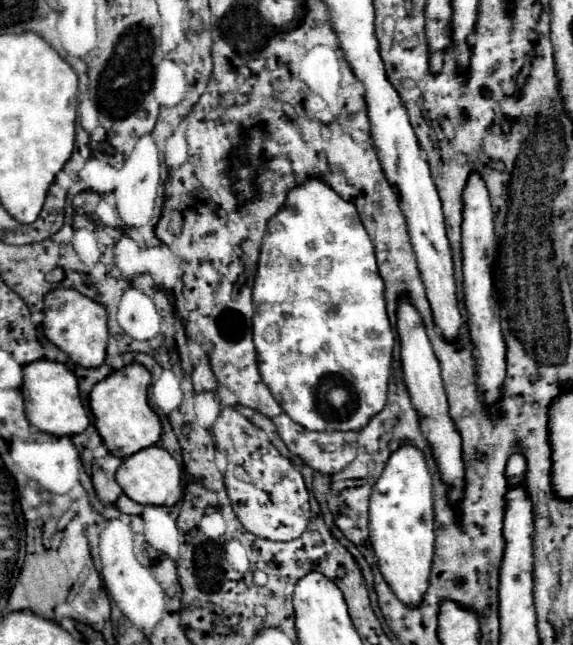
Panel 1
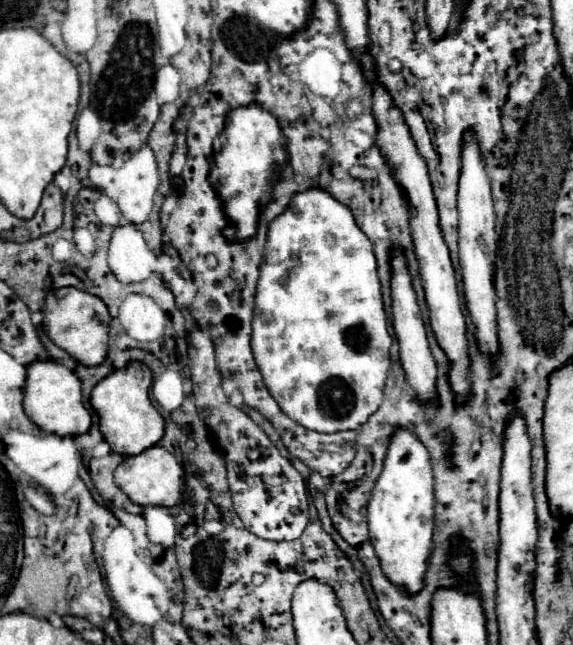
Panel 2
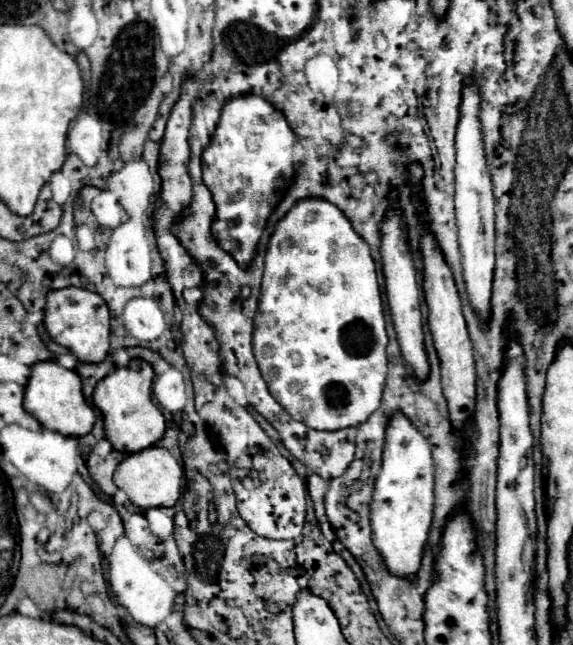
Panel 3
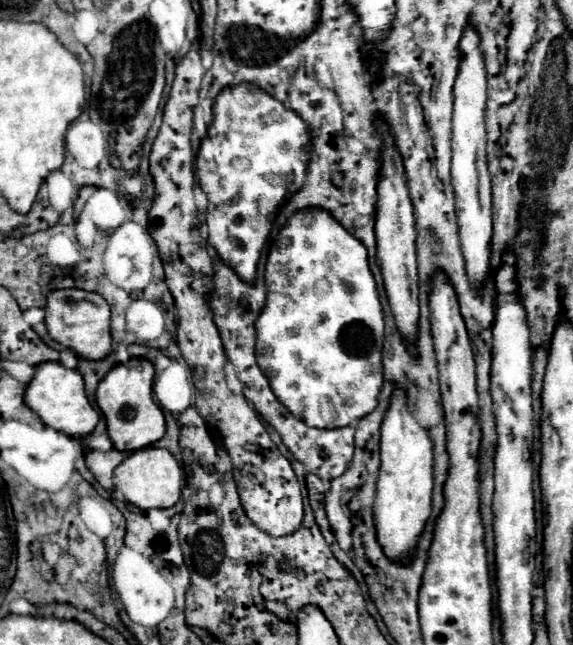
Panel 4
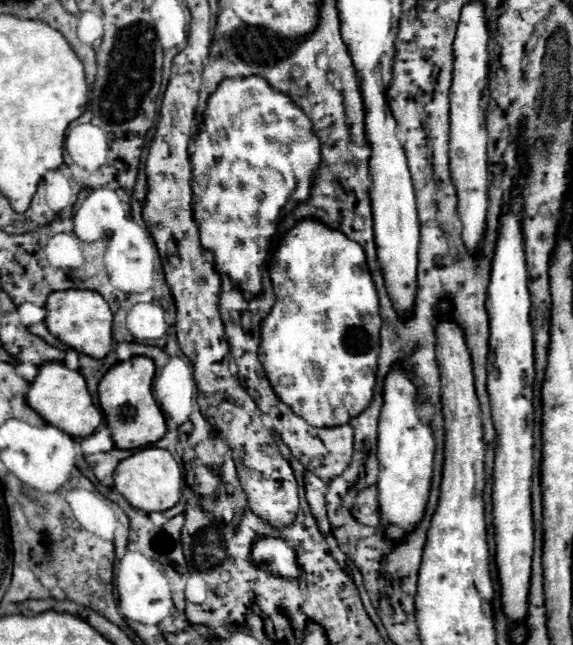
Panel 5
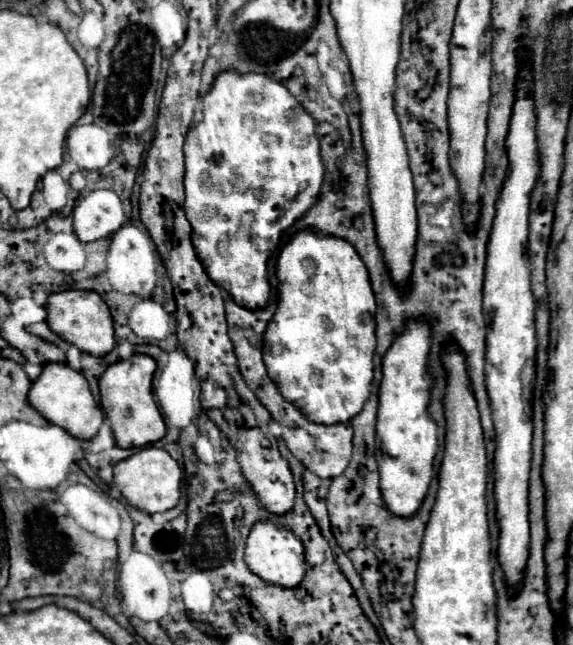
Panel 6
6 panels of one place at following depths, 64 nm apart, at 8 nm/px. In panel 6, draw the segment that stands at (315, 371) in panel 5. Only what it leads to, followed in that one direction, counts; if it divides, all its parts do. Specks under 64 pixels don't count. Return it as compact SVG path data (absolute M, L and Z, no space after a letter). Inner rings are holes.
M304 230L304 232L298 232L282 248L282 252L278 256L278 264L276 264L276 276L280 280L280 286L278 286L278 296L280 296L278 298L278 308L276 308L276 314L270 320L270 324L266 328L266 334L264 334L264 364L268 368L268 376L276 382L280 394L288 402L292 402L308 420L312 420L316 424L348 422L350 418L354 418L362 410L364 402L368 400L368 396L370 396L370 384L372 384L372 370L374 370L372 356L374 356L374 348L376 348L376 336L374 336L374 330L376 330L376 320L374 320L376 300L374 300L372 288L370 288L368 270L366 270L364 262L360 260L358 252L354 250L354 246L348 244L346 240L340 240L340 238L334 238L334 236L318 236L312 230Z

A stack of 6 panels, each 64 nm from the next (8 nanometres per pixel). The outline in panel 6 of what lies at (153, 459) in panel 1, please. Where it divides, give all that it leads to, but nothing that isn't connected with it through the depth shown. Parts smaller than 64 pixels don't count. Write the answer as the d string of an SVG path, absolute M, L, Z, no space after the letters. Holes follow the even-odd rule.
M146 446L132 454L126 460L120 460L114 468L114 484L122 492L122 496L134 506L148 514L154 512L166 512L174 508L180 500L180 484L182 484L182 468L178 462L162 448Z

